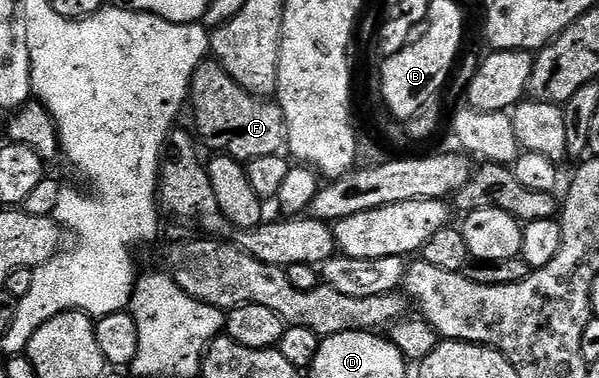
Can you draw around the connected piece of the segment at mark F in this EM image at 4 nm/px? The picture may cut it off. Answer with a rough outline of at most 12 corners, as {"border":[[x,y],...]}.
{"border":[[204,62],[189,93],[212,153],[250,162],[284,151],[278,103]]}

